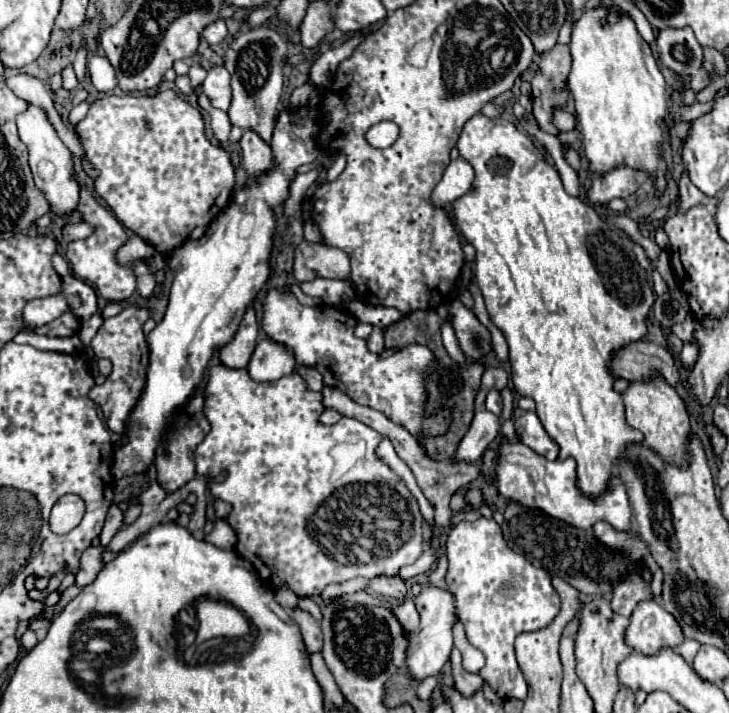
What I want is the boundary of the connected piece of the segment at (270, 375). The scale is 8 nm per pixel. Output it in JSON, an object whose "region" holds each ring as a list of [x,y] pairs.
{"region":[[[264,339],[254,349],[254,355],[248,363],[248,373],[254,381],[274,381],[296,369],[296,359],[286,345],[280,345],[272,339]]]}

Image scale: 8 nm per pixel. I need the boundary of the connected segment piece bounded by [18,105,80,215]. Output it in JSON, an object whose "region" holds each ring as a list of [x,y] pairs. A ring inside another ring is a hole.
{"region":[[[30,105],[24,113],[18,115],[18,135],[20,135],[20,141],[28,147],[30,169],[32,169],[34,181],[46,193],[46,199],[48,199],[50,207],[58,215],[72,213],[76,209],[76,205],[78,205],[78,193],[80,193],[78,183],[72,179],[74,161],[72,161],[72,153],[60,141],[54,125],[50,123],[48,113],[42,107]]]}

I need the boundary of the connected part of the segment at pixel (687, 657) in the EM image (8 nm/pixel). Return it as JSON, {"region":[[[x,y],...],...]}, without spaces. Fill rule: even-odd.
{"region":[[[684,639],[680,645],[674,647],[674,651],[680,653],[680,655],[684,657],[684,661],[688,661],[690,665],[692,665],[694,655],[698,653],[698,649],[700,649],[700,643],[698,643],[698,641],[692,641],[692,639]]]}

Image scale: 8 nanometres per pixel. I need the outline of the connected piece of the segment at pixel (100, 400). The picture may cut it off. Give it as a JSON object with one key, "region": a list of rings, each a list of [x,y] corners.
{"region":[[[126,307],[116,317],[104,319],[102,327],[92,339],[92,349],[96,357],[108,357],[112,361],[112,373],[106,377],[102,385],[94,385],[88,393],[88,397],[102,409],[106,417],[106,425],[114,433],[124,433],[126,419],[130,417],[132,409],[136,407],[138,399],[142,397],[144,385],[146,385],[146,371],[150,365],[148,357],[148,343],[146,335],[142,333],[142,325],[150,319],[150,311],[146,307]]]}

